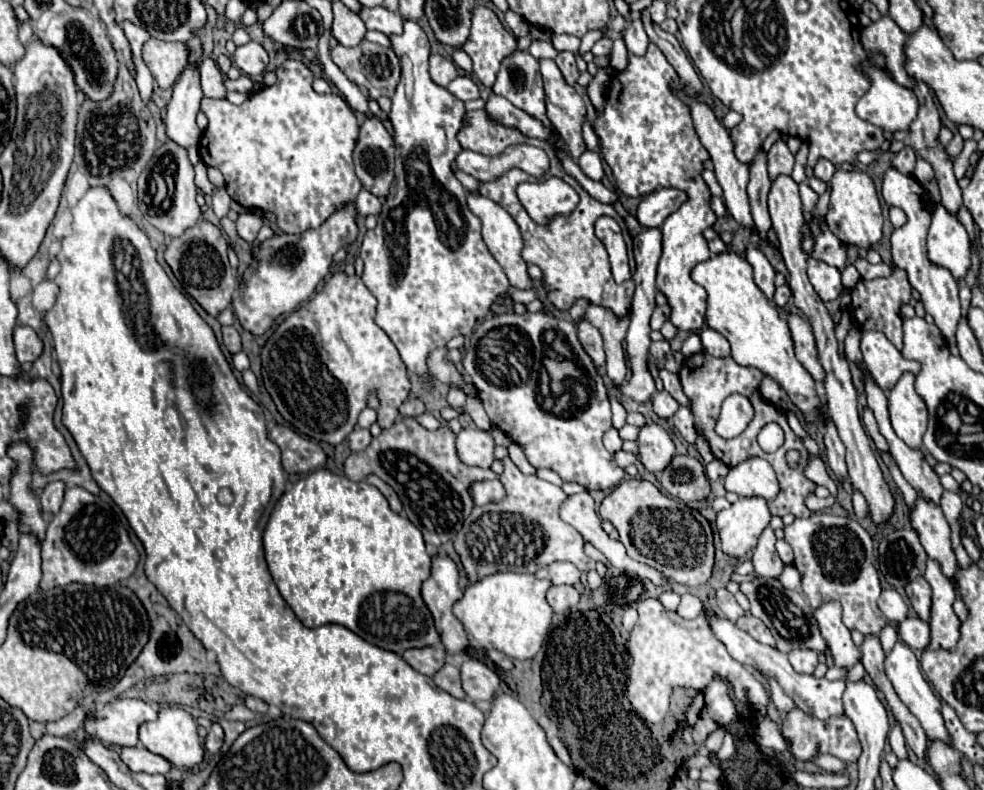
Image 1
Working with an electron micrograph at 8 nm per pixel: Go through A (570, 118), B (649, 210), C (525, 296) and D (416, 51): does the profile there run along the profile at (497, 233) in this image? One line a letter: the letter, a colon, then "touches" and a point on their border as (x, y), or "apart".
A: apart
B: apart
C: touches (520, 288)
D: touches (484, 240)

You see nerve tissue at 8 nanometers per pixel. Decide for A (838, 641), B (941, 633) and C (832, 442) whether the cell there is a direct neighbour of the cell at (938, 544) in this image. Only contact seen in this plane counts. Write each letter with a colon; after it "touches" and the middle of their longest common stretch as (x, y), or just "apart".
A: apart
B: touches (942, 572)
C: apart

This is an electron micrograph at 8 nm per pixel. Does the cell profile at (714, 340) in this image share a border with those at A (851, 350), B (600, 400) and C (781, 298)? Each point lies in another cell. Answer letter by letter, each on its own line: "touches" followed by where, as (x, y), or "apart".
A: apart
B: apart
C: apart

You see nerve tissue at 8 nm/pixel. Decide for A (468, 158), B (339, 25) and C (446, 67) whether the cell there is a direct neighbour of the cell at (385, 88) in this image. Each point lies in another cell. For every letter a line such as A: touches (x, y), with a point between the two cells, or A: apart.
A: apart
B: touches (347, 45)
C: apart

